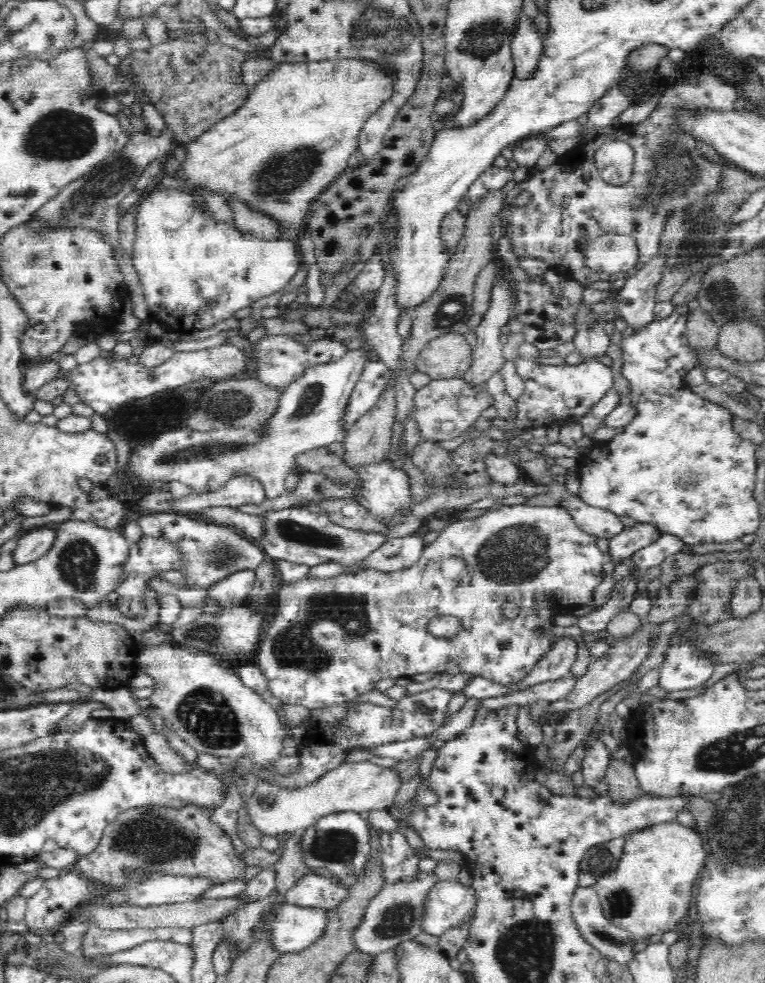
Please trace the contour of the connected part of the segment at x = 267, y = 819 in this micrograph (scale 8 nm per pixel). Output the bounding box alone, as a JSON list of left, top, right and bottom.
[248,760,404,836]

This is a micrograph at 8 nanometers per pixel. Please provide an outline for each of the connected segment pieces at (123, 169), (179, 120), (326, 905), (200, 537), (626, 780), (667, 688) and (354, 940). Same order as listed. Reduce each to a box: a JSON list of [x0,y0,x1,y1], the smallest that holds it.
[[25,133,174,319],[118,37,249,145],[284,873,350,912],[138,510,267,589],[604,756,642,800],[658,636,714,692],[350,872,436,956]]

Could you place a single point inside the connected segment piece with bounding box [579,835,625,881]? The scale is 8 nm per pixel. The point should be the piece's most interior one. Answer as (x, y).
(602, 859)

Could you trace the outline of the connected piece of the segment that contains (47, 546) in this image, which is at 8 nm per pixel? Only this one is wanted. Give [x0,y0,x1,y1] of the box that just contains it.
[14,525,58,565]

